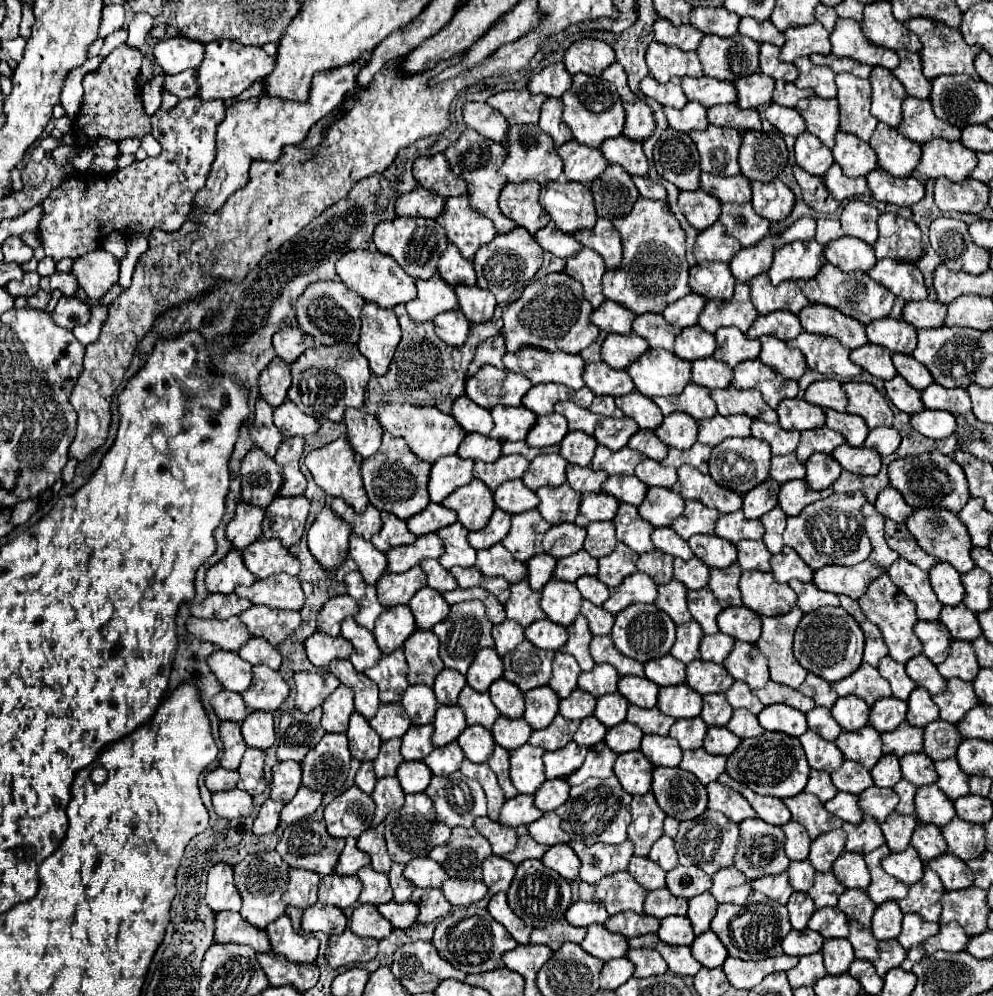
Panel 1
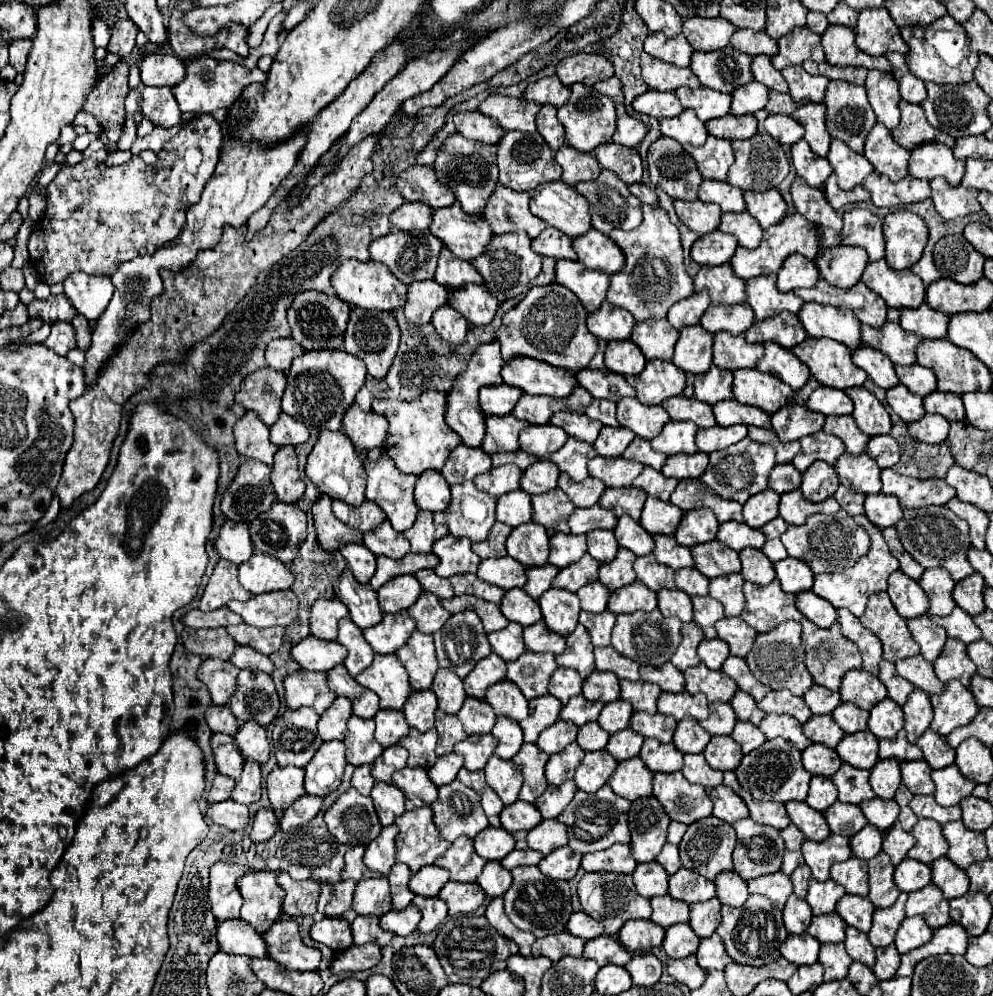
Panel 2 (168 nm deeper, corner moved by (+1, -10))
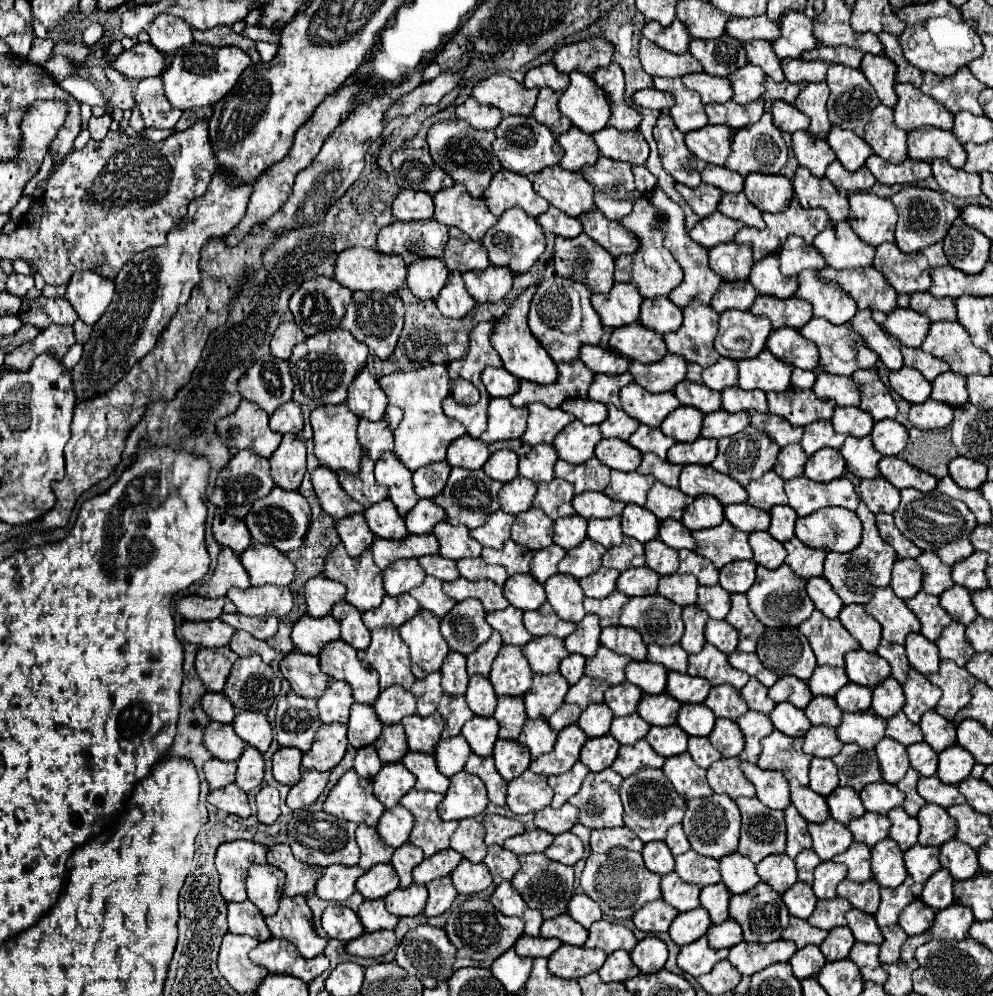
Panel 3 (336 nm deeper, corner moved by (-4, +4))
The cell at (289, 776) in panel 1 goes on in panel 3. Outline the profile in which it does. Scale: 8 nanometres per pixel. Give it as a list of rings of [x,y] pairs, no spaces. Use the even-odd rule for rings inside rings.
[[[279,748],[273,754],[273,776],[275,776],[275,780],[281,784],[287,784],[287,786],[297,784],[301,778],[301,774],[299,774],[301,756],[303,756],[303,752],[297,748]]]

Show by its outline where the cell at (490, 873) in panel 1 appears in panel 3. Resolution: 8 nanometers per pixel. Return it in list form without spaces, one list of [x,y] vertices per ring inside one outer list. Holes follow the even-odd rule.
[[[501,846],[487,848],[487,856],[485,856],[483,864],[489,868],[495,884],[501,884],[503,880],[511,880],[519,870],[517,856]]]

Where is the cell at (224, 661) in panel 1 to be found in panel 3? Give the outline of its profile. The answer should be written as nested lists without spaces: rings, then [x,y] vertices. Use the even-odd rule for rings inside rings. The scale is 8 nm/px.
[[[229,646],[223,648],[199,648],[195,658],[195,672],[209,692],[221,692],[233,662],[239,656]]]

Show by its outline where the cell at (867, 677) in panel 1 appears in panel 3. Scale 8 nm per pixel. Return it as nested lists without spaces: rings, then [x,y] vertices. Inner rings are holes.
[[[861,648],[845,654],[845,670],[851,682],[867,688],[875,688],[879,682],[891,676],[887,660],[883,660],[875,652],[865,652]]]

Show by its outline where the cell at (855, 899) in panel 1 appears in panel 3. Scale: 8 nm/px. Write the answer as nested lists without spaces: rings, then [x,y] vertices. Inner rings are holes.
[[[871,878],[867,882],[851,882],[851,880],[843,880],[839,886],[837,886],[837,894],[847,898],[853,908],[857,910],[863,910],[867,914],[875,914],[877,908],[879,908],[879,902],[881,902],[881,896],[879,896],[879,884]]]

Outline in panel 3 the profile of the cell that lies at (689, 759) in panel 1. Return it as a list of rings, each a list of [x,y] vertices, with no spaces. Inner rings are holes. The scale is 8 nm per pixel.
[[[699,736],[699,738],[689,738],[689,748],[687,752],[693,756],[695,764],[699,764],[701,768],[709,768],[715,760],[721,758],[721,754],[713,748],[713,744],[709,742],[709,738]]]

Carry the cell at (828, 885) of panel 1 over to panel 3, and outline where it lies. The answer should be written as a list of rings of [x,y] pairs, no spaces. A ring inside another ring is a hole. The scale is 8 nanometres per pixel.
[[[827,860],[827,862],[821,862],[817,868],[815,868],[815,882],[813,882],[813,892],[817,898],[835,898],[835,888],[841,880],[847,878],[847,868],[845,864],[839,864],[839,862],[833,862],[833,860]]]

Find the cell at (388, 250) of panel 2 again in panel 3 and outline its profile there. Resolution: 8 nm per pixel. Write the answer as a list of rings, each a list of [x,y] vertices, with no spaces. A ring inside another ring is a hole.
[[[433,218],[423,222],[393,222],[381,228],[377,236],[377,252],[397,254],[407,266],[421,258],[443,258],[447,230],[447,226]]]

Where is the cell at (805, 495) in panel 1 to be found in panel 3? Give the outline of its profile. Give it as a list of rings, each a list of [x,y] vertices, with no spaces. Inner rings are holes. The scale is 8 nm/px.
[[[805,476],[787,480],[785,492],[789,498],[789,506],[797,512],[797,516],[809,516],[821,508],[843,506],[849,510],[857,510],[861,498],[855,492],[855,486],[847,478],[837,478],[833,482],[813,482]]]

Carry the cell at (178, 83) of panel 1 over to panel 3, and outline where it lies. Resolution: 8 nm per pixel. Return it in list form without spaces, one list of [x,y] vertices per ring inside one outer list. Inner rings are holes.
[[[145,78],[139,82],[135,92],[135,104],[141,110],[145,128],[169,128],[173,130],[177,120],[181,118],[181,110],[171,108],[165,100],[165,92],[161,88],[161,78]]]

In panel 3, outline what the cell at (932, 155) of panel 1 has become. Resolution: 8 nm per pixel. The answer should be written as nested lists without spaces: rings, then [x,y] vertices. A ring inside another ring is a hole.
[[[933,126],[915,128],[907,134],[907,152],[913,160],[931,162],[935,158],[945,158],[953,168],[963,168],[967,154],[963,144],[949,130],[939,130]]]

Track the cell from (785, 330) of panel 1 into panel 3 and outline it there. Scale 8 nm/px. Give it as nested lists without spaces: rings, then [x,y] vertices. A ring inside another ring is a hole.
[[[759,296],[755,304],[751,306],[751,312],[755,316],[767,316],[773,324],[773,328],[797,328],[801,330],[805,322],[813,318],[811,304],[799,298],[787,298],[779,300],[775,296]]]

